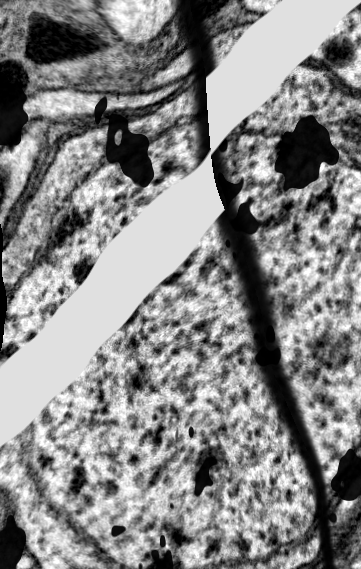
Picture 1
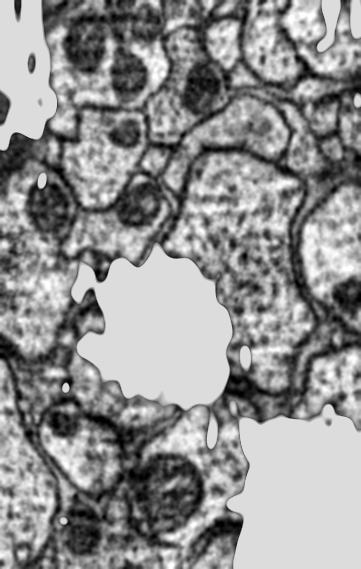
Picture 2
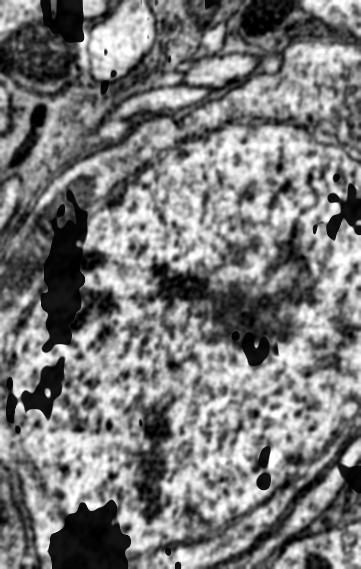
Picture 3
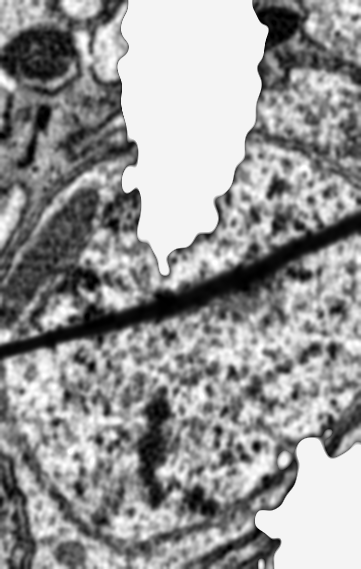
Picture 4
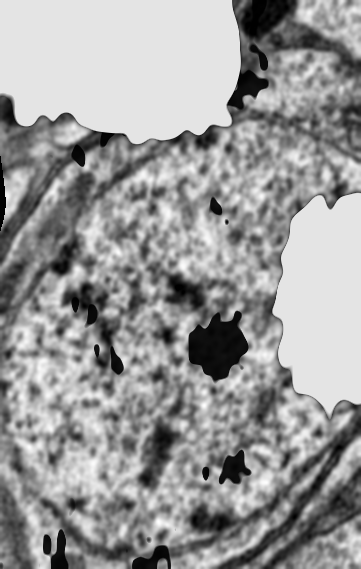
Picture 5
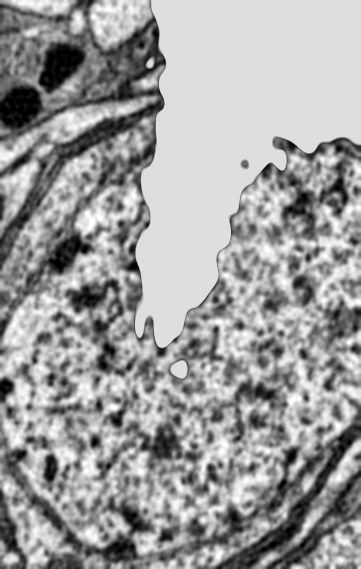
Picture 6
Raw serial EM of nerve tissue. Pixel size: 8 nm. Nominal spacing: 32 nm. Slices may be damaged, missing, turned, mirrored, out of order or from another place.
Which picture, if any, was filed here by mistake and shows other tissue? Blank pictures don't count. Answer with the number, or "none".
2

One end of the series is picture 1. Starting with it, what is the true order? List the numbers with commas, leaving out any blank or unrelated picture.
1, 6, 5, 4, 3

